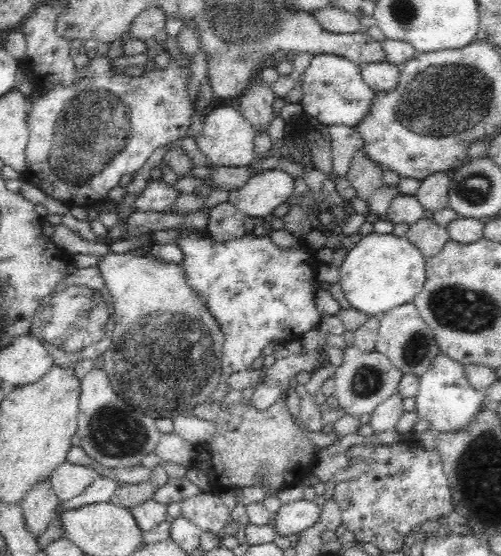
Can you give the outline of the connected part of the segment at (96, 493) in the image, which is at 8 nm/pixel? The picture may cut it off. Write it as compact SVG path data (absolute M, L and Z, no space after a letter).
M97 475L97 478L81 494L69 500L60 500L56 514L58 516L63 510L75 510L75 508L81 508L85 504L97 504L109 501L119 485L121 484L112 478Z

